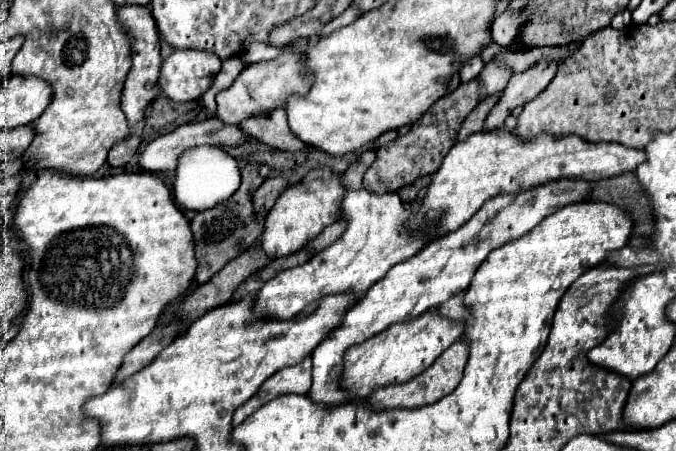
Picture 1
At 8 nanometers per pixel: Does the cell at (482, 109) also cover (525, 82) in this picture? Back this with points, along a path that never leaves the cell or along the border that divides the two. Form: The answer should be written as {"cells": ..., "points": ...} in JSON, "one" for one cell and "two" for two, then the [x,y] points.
{"cells":"two","points":[[483,130],[484,121],[486,120],[488,113],[490,113],[490,111],[494,108],[494,105],[496,105],[496,103],[498,102],[500,94]]}

